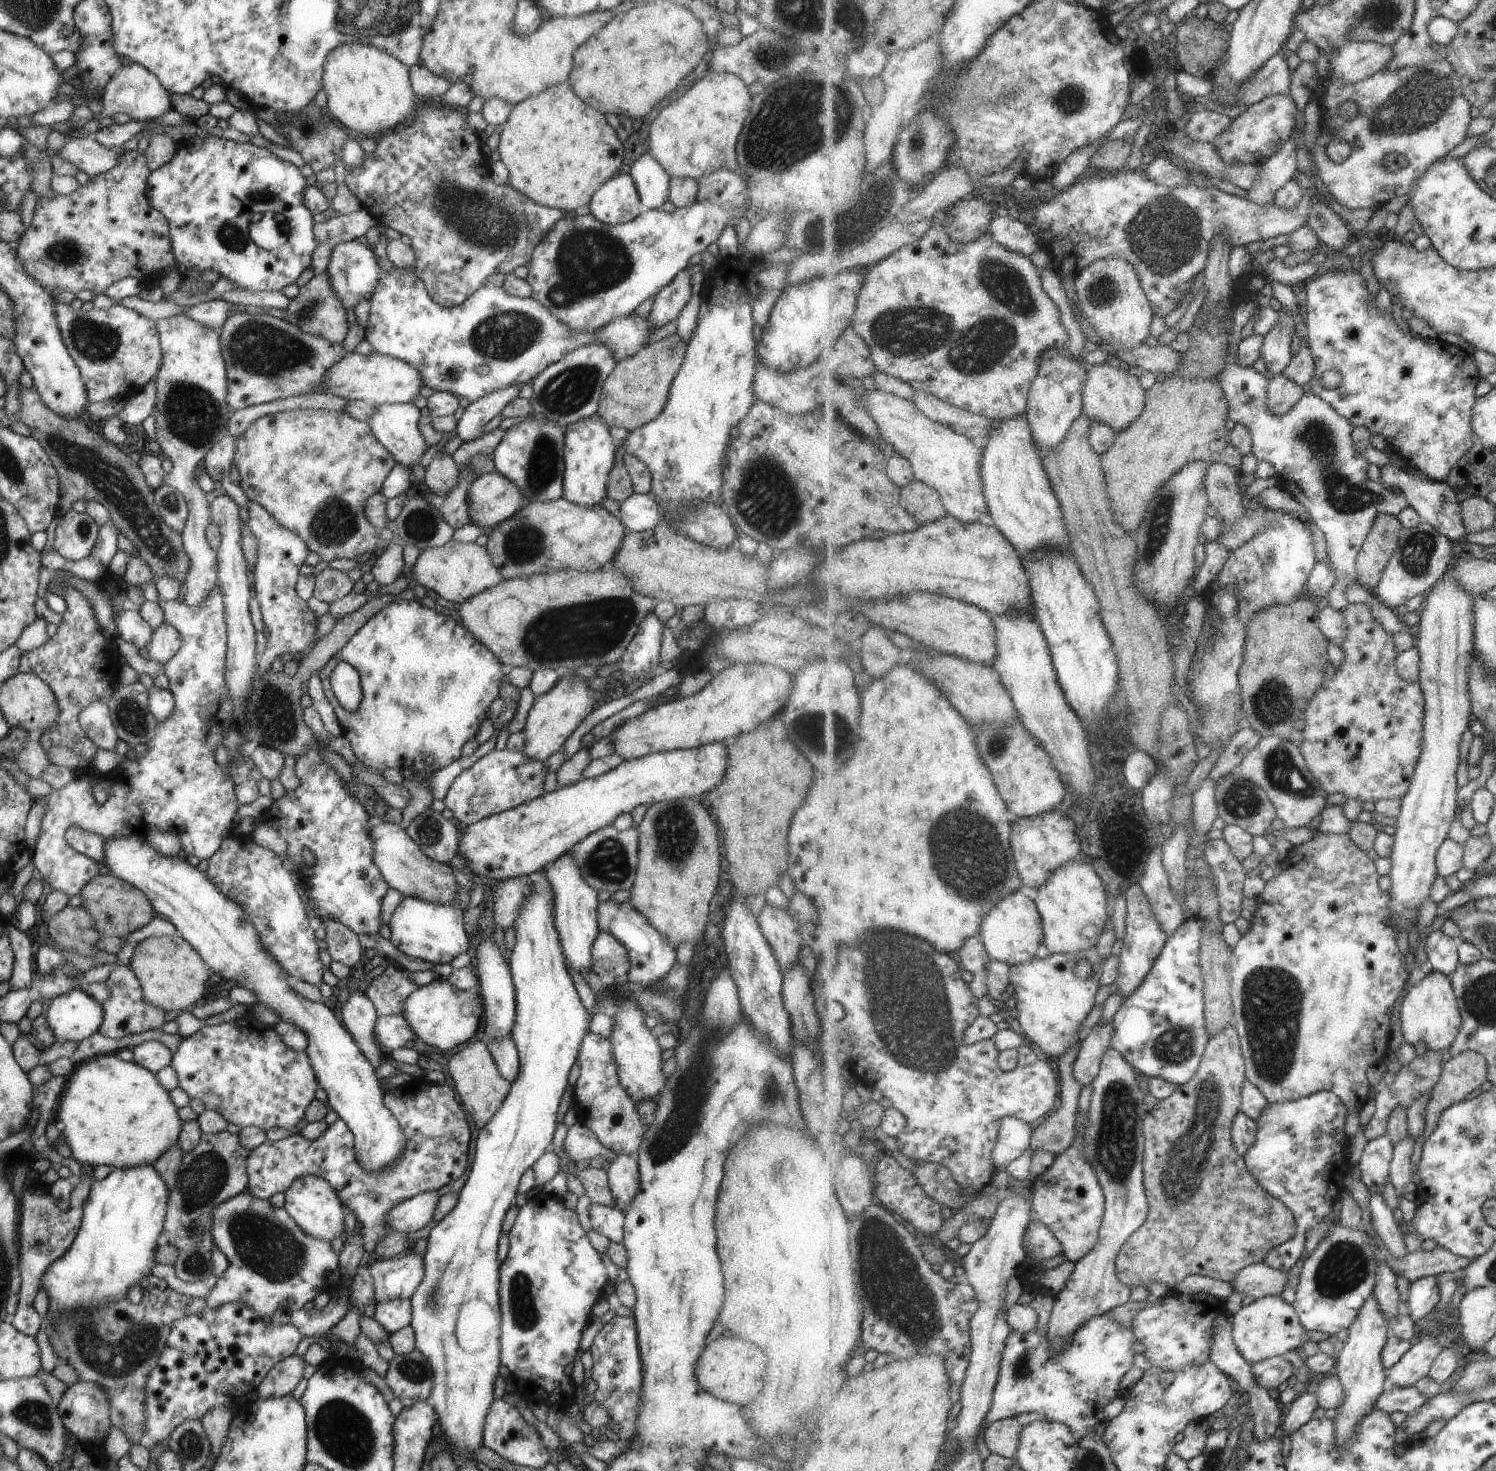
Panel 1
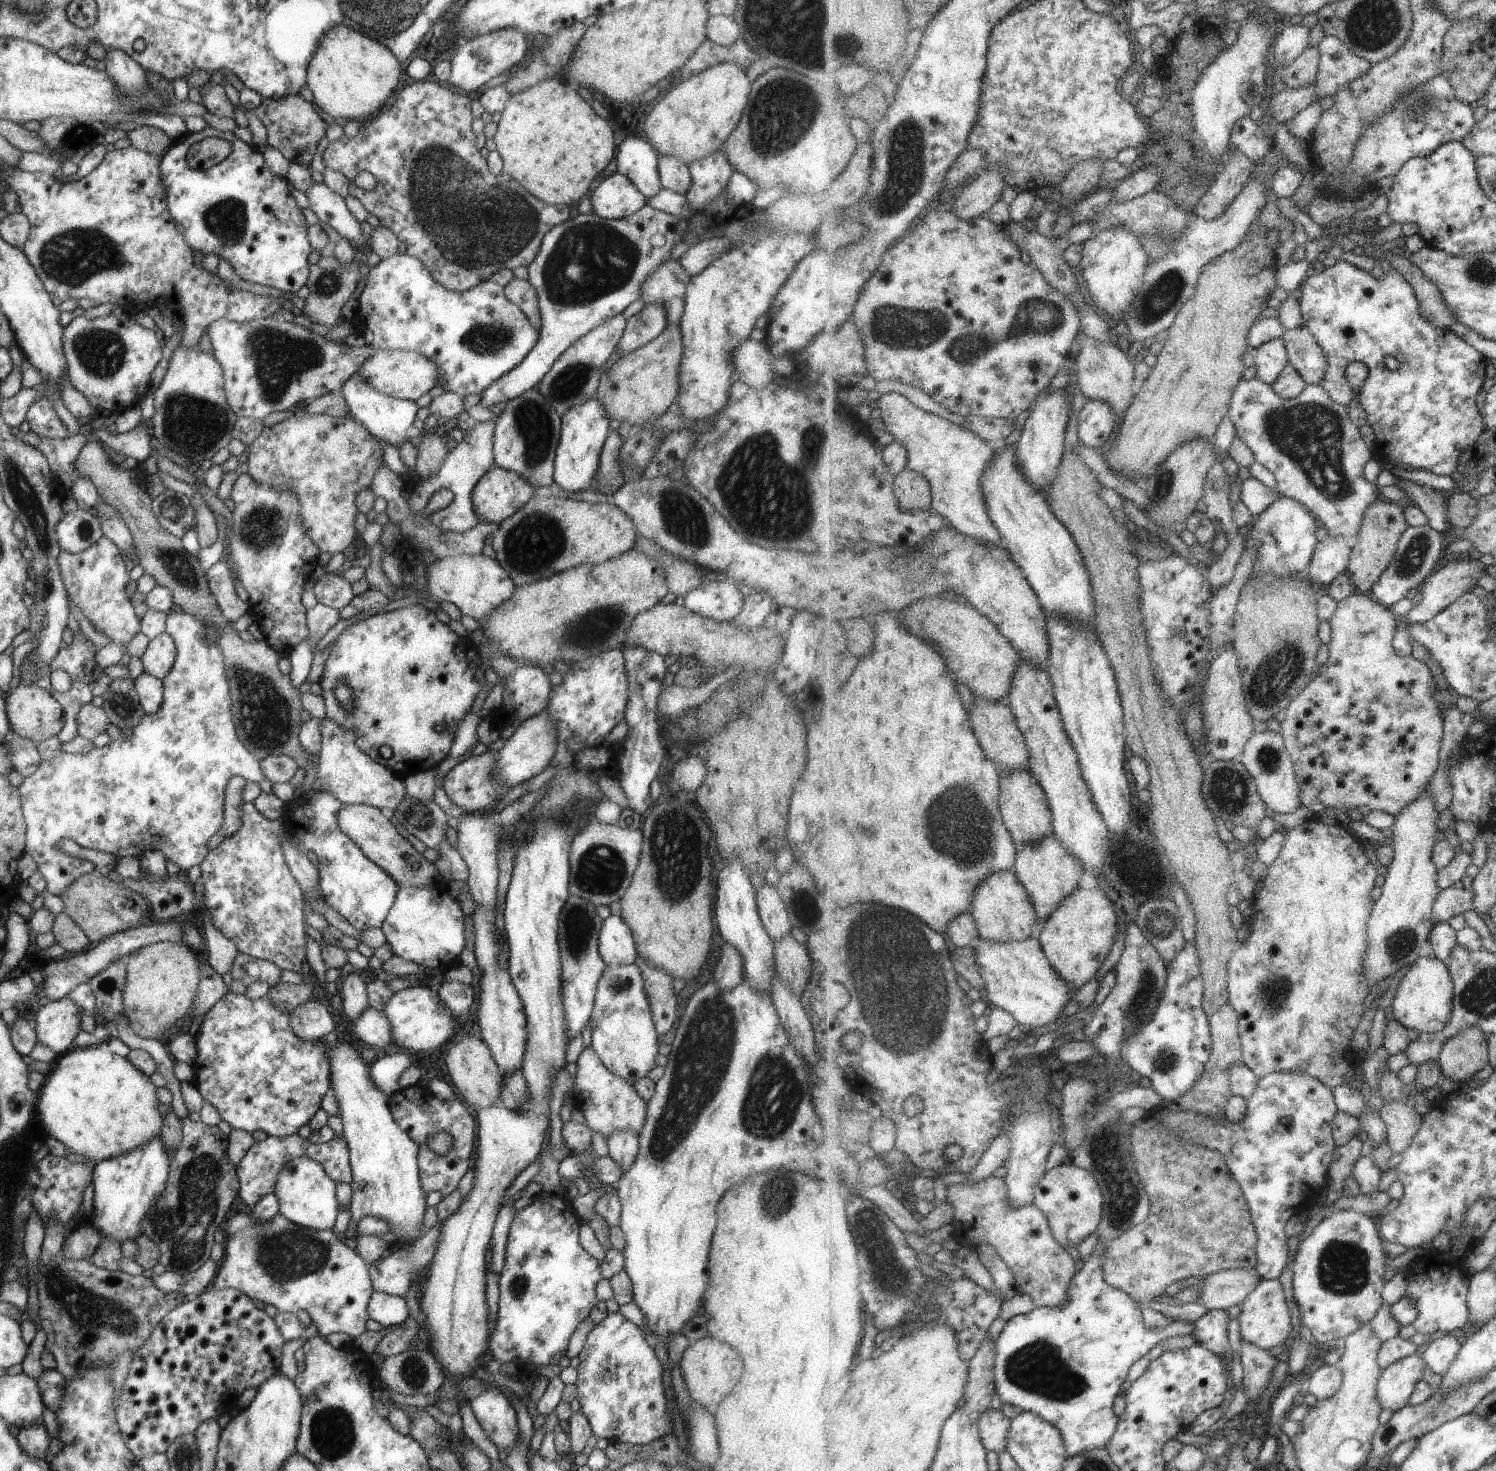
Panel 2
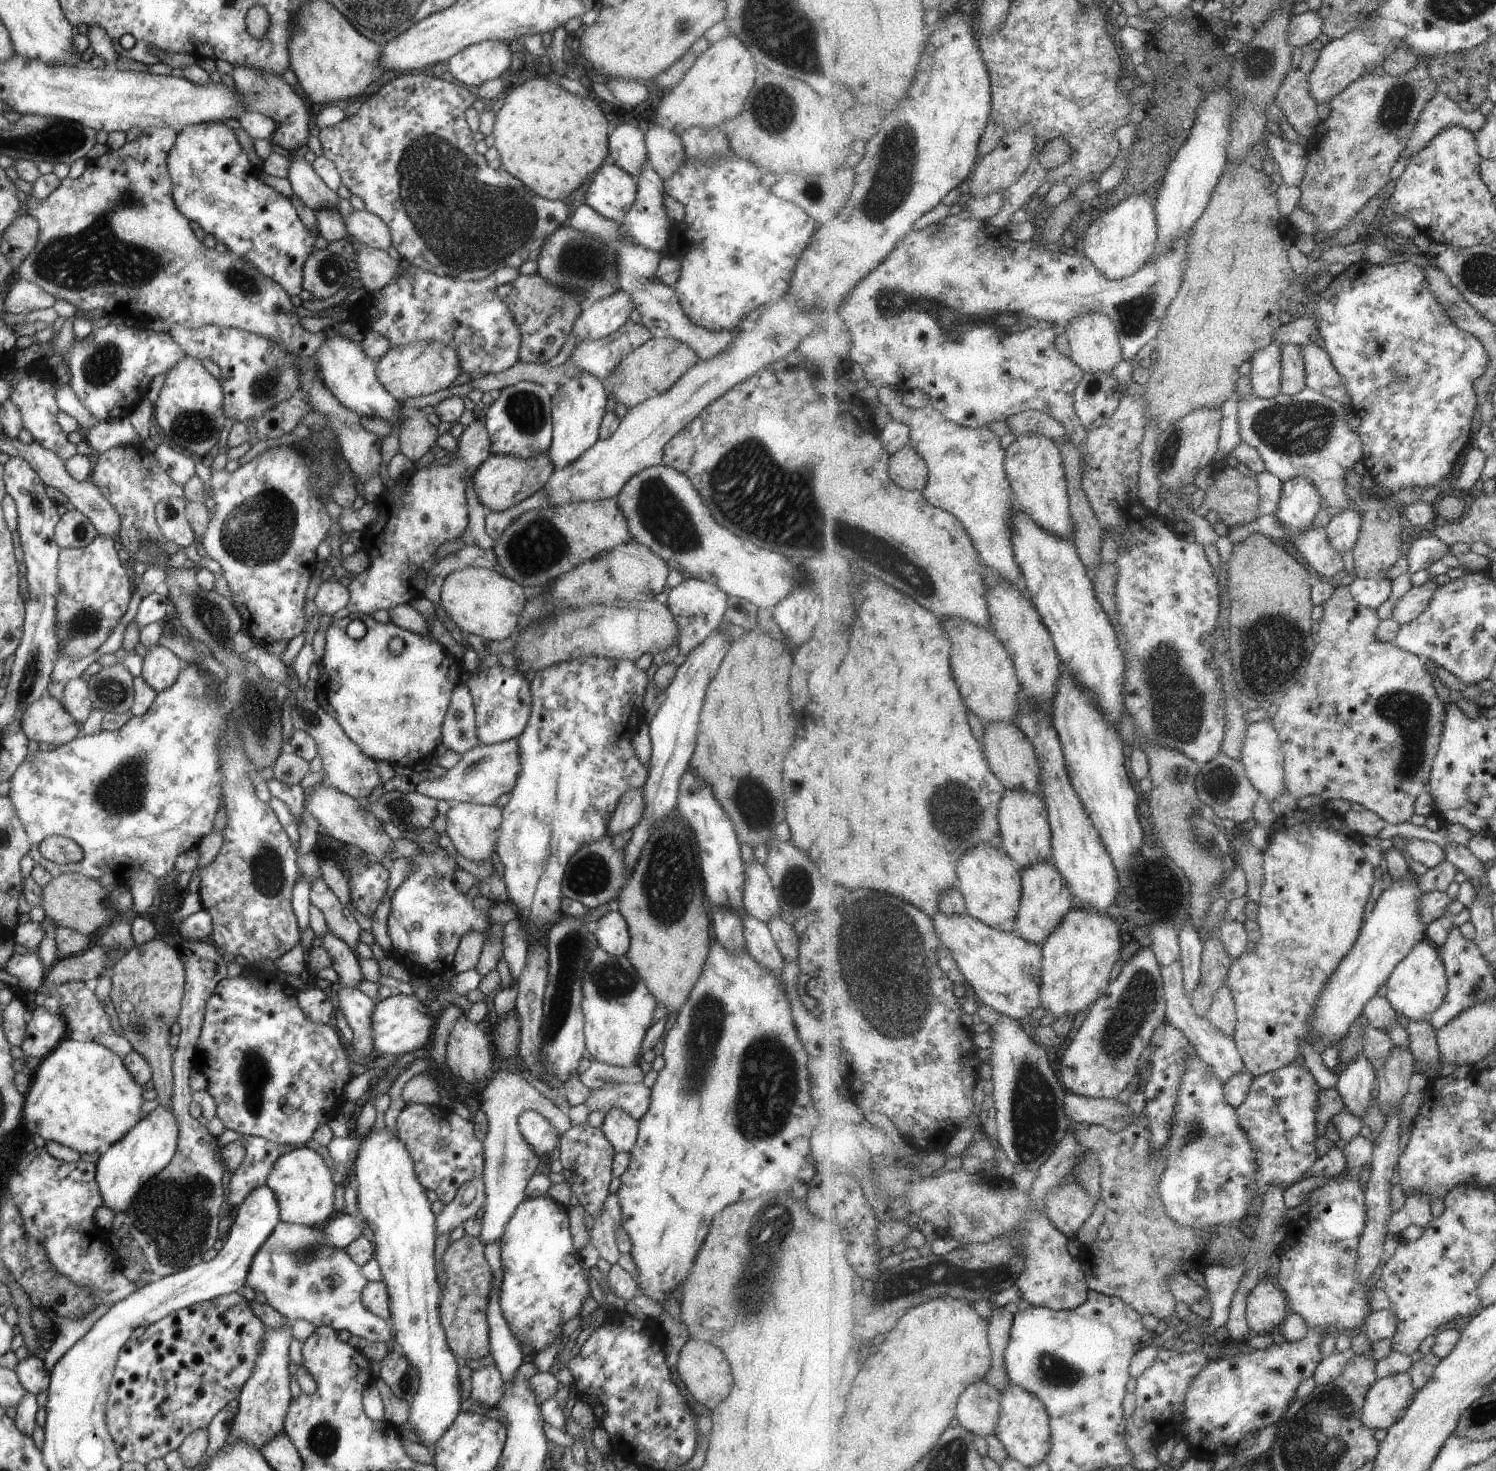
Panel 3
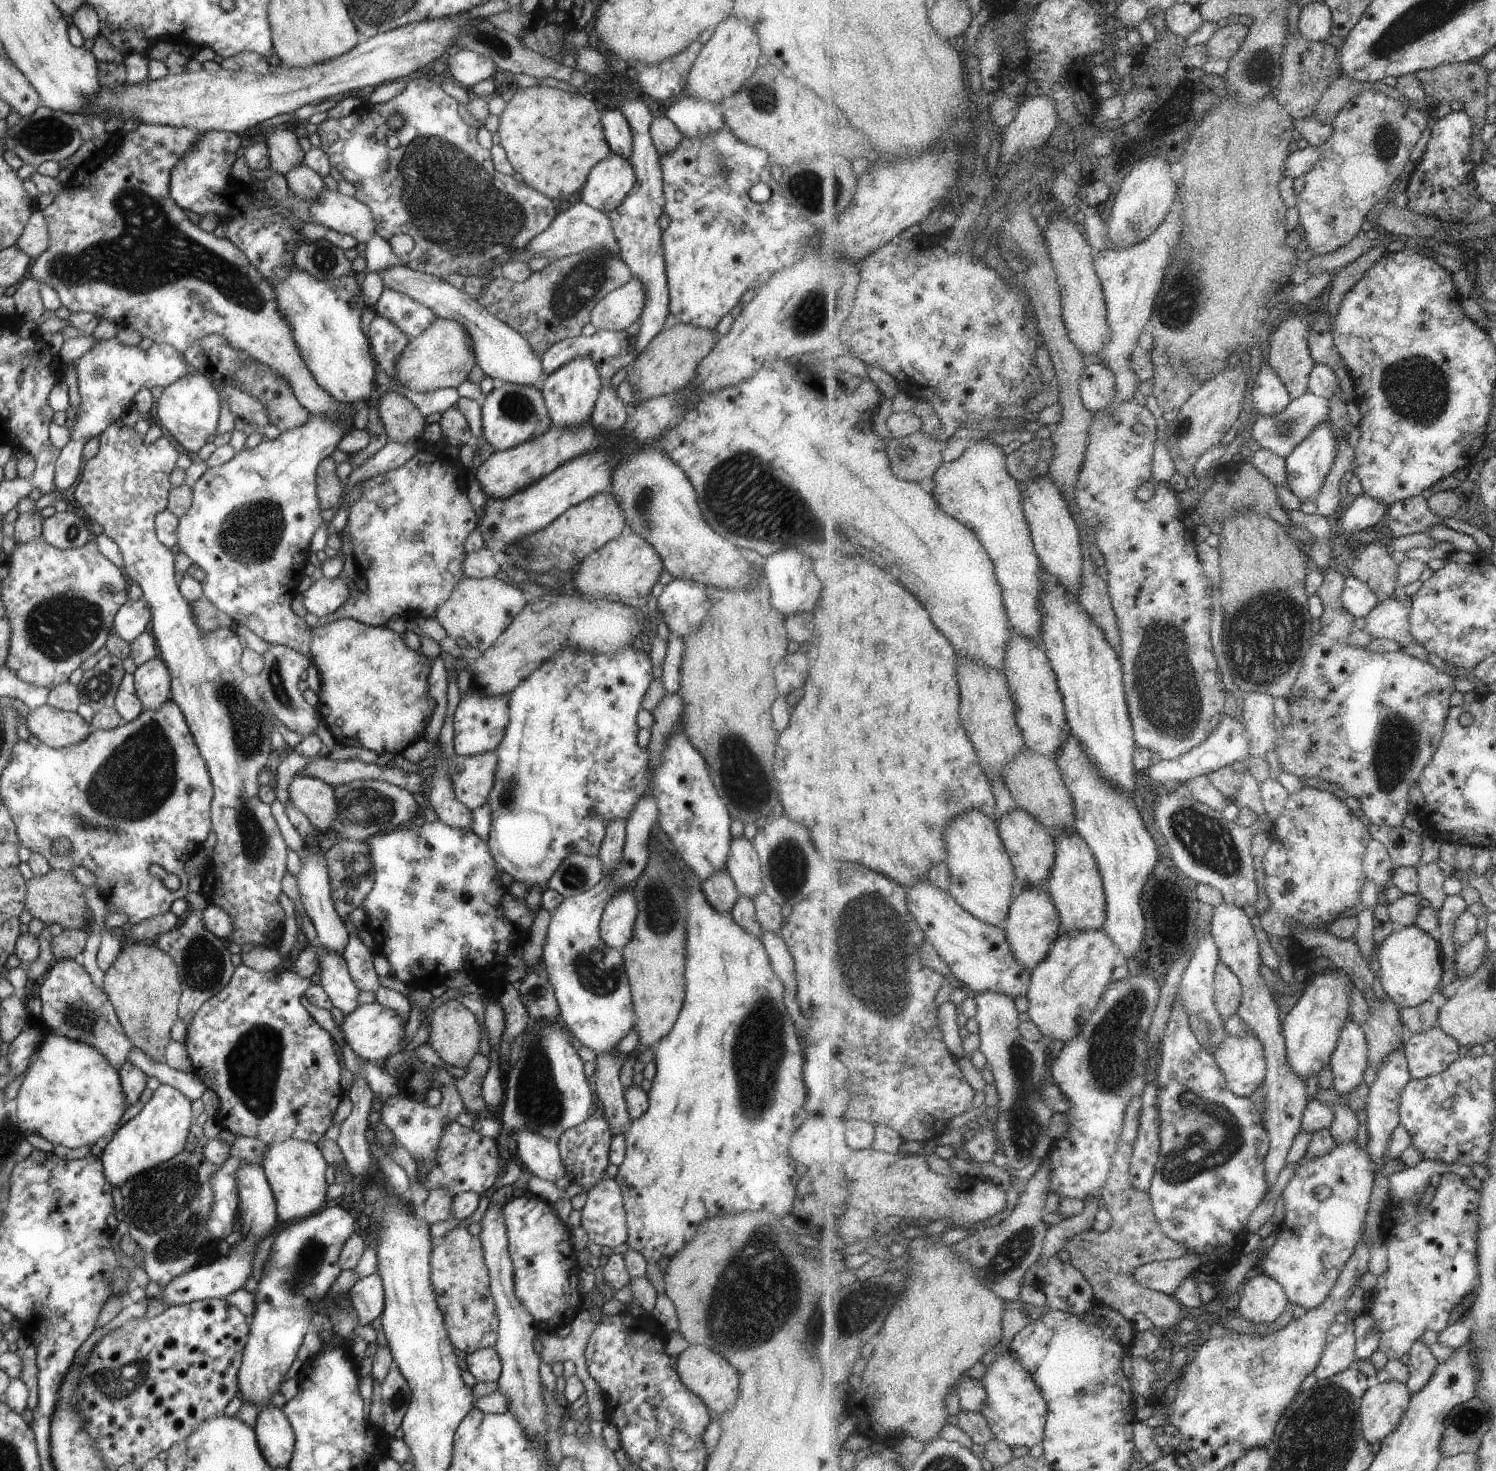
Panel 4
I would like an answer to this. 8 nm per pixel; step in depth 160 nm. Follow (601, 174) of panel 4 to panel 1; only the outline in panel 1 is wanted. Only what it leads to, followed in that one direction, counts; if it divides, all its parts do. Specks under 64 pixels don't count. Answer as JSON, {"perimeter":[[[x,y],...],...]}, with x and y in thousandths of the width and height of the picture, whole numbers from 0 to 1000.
{"perimeter":[[[420,118],[406,122],[395,133],[392,139],[394,146],[406,153],[414,153],[428,144],[428,139]]]}

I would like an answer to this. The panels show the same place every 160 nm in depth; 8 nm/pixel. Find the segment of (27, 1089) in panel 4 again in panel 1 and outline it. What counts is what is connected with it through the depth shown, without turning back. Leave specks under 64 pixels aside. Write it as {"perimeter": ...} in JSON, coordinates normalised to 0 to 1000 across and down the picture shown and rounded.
{"perimeter":[[[76,716],[66,717],[49,725],[39,743],[34,759],[42,763],[41,773],[54,792],[74,792],[82,795],[101,792],[108,783],[119,776],[122,762],[118,759],[118,753],[114,749],[113,743],[104,734],[104,729],[97,727],[89,722],[82,721]]]}

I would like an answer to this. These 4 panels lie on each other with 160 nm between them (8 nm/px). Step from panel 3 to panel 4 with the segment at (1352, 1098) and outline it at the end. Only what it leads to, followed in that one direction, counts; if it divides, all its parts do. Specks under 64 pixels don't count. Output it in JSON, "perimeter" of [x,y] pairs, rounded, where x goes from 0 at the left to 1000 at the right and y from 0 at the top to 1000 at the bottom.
{"perimeter":[[[902,692],[895,705],[894,714],[890,717],[891,738],[898,745],[906,744],[912,736],[915,722],[916,713],[912,701]]]}

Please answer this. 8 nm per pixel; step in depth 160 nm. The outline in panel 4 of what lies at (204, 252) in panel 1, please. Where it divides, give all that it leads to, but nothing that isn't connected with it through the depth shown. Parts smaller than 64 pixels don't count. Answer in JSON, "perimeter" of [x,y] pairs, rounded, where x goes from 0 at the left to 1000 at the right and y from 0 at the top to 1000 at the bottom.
{"perimeter":[[[137,89],[132,94],[130,100],[125,102],[124,105],[122,105],[122,107],[116,113],[112,124],[112,131],[114,136],[120,142],[128,143],[128,144],[130,144],[134,148],[136,145],[142,145],[142,147],[144,147],[146,148],[145,152],[148,152],[150,153],[150,159],[149,162],[154,165],[155,167],[157,167],[176,187],[176,189],[188,190],[193,185],[193,182],[197,181],[196,171],[201,165],[202,165],[204,163],[209,165],[216,162],[219,156],[211,152],[201,151],[196,146],[194,147],[194,144],[191,143],[188,139],[183,139],[182,138],[180,139],[178,139],[177,138],[174,139],[170,137],[168,137],[166,137],[166,143],[164,143],[164,141],[160,141],[160,139],[158,139],[160,131],[162,130],[164,131],[162,139],[165,139],[165,136],[167,136],[167,127],[162,126],[160,124],[156,123],[154,119],[154,114],[158,108],[158,102],[161,99],[161,95],[162,95],[162,93],[159,93],[158,90]]]}

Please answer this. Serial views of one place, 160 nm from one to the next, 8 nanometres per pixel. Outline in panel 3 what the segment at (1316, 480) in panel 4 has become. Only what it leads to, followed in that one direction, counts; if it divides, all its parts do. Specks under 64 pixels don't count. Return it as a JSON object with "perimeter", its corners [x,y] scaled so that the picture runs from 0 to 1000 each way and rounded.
{"perimeter":[[[867,324],[858,330],[852,350],[863,364],[869,364],[878,358],[884,345],[884,337],[878,328]]]}

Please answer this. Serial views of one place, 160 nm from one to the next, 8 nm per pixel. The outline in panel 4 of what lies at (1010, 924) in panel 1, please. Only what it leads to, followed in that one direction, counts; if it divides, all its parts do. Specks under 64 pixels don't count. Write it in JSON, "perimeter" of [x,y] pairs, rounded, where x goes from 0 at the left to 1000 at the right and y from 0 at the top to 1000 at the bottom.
{"perimeter":[[[654,551],[648,551],[636,558],[631,566],[631,570],[634,574],[633,587],[636,598],[634,606],[647,621],[652,622],[652,624],[662,629],[671,630],[680,602],[675,581],[672,579],[672,575],[668,567],[666,557],[663,557]]]}

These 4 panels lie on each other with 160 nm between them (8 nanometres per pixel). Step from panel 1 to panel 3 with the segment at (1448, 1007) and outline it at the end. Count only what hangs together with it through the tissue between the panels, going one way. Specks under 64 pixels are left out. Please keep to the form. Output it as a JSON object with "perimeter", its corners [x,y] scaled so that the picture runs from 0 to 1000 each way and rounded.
{"perimeter":[[[955,638],[947,641],[943,649],[935,655],[926,668],[928,673],[926,678],[934,689],[940,691],[943,694],[953,694],[957,692],[969,674],[967,659],[961,649],[961,645]]]}

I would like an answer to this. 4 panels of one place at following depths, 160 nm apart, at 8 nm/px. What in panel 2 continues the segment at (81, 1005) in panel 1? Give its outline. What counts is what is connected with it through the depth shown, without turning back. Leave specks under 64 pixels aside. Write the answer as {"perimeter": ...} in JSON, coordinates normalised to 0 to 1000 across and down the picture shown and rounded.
{"perimeter":[[[45,678],[33,680],[23,689],[24,707],[40,718],[53,703],[55,685]]]}

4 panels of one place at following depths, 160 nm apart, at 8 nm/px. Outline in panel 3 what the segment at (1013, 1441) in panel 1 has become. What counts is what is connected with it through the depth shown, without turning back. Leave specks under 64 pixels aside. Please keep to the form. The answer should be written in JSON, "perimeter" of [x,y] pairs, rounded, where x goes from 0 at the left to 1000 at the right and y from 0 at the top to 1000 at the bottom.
{"perimeter":[[[653,939],[641,951],[640,963],[641,968],[657,978],[666,975],[670,961],[670,947],[658,939]]]}

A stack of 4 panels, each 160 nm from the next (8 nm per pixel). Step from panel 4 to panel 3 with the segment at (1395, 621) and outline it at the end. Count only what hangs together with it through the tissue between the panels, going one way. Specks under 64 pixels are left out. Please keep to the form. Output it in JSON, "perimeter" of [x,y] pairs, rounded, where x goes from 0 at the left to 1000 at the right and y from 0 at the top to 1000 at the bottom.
{"perimeter":[[[957,393],[949,399],[945,399],[934,410],[930,419],[937,426],[947,421],[955,413],[962,399],[963,398]]]}

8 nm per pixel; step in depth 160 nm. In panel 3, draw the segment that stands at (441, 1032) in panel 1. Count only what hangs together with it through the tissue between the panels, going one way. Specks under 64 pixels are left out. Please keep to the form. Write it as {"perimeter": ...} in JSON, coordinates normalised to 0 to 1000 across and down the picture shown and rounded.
{"perimeter":[[[265,674],[250,683],[248,690],[249,710],[255,717],[263,717],[265,719],[275,719],[286,712],[289,700],[289,692],[285,689],[284,683],[277,676]]]}

